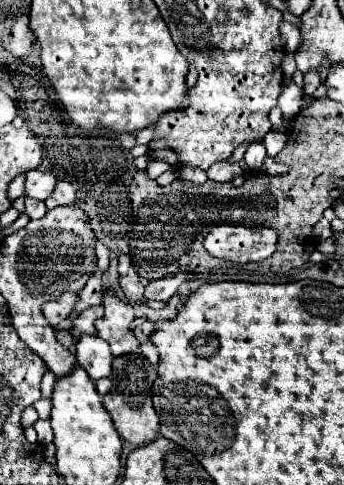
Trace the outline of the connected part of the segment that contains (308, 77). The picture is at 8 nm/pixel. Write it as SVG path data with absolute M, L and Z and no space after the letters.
M311 69L311 71L307 71L307 73L305 73L305 89L303 89L303 93L307 93L307 95L313 95L313 91L319 87L319 83L321 83L319 71L317 71L317 69Z

